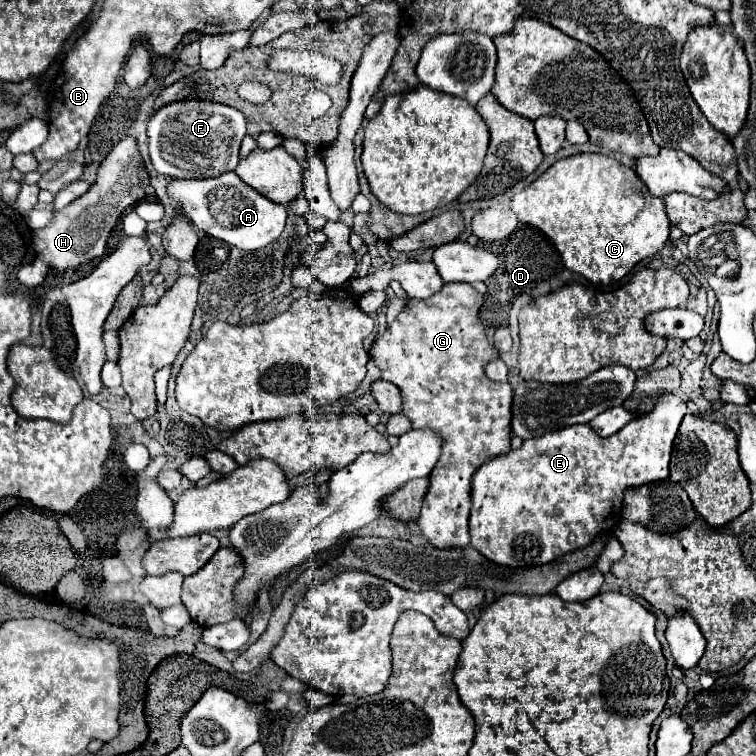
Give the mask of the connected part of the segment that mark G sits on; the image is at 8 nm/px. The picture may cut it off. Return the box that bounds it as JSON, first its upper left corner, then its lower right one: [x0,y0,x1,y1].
[368,283,512,547]

